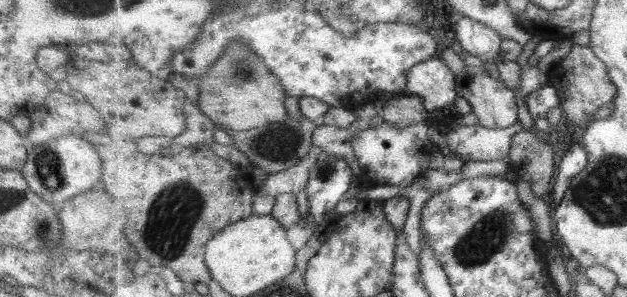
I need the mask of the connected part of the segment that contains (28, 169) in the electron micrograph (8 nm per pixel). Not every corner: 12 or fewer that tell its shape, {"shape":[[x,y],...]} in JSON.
{"shape":[[71,133],[26,145],[19,171],[54,206],[99,187],[100,156]]}

